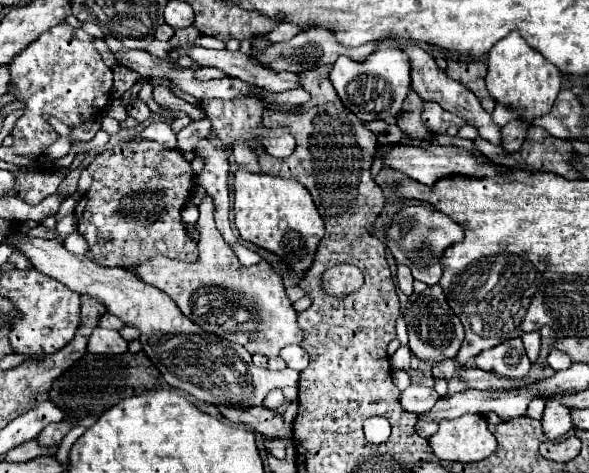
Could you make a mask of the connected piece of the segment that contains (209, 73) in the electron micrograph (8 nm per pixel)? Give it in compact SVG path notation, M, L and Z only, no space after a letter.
M199 67L195 73L195 79L199 81L207 81L207 79L217 79L217 77L225 77L219 69L213 69L213 67Z

